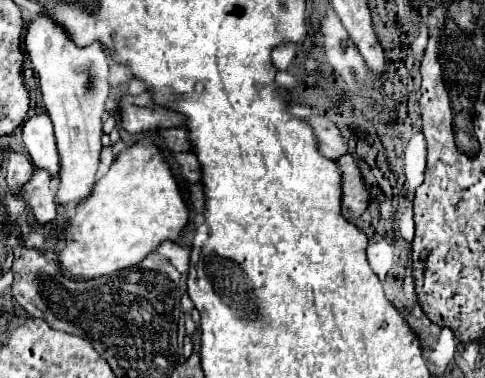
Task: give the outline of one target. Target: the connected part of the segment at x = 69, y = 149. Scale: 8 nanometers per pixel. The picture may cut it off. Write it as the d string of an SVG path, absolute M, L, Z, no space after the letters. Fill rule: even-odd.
M36 17L28 25L24 43L40 79L44 109L54 123L62 163L58 199L62 205L84 201L96 183L96 169L100 163L102 115L106 113L104 103L108 97L108 53L100 47L100 43L78 49L48 17Z

